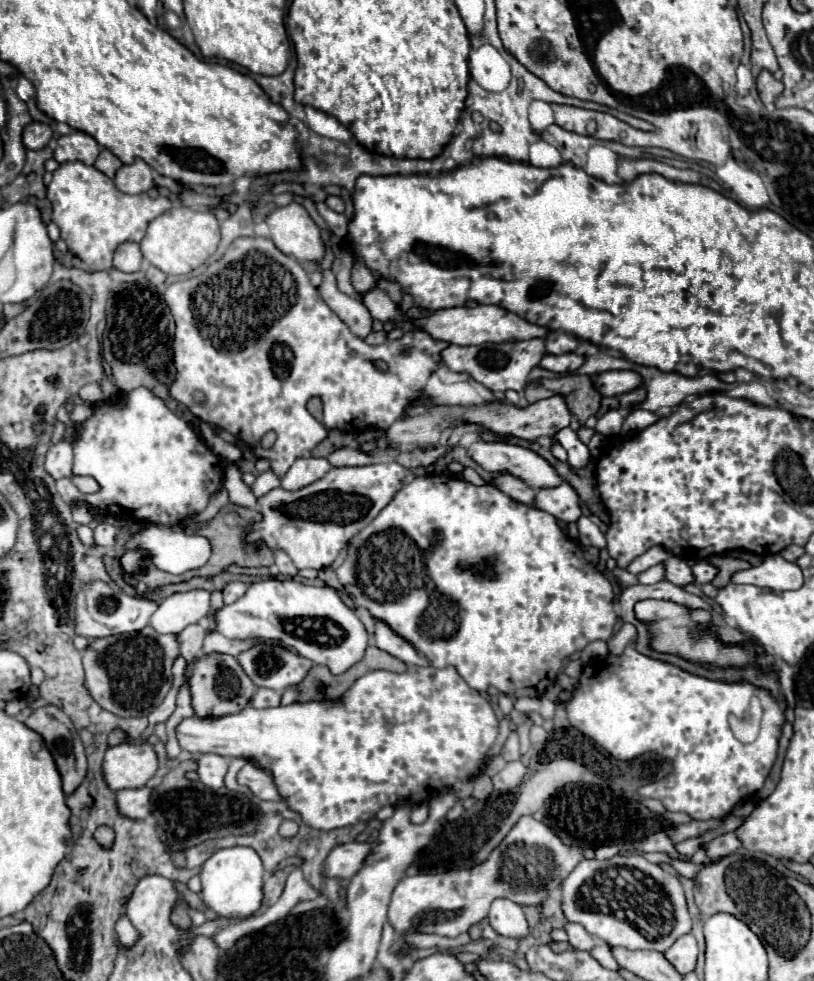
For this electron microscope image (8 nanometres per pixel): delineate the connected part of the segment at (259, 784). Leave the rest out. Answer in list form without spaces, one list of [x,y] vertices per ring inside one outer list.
[[[254,764],[242,766],[242,770],[238,772],[238,784],[246,786],[260,800],[280,800],[276,786],[272,784],[270,772],[264,772],[262,768],[256,768]]]

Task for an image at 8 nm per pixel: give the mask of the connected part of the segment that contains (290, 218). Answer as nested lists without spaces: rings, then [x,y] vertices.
[[[296,202],[280,206],[266,218],[266,224],[270,226],[274,246],[286,256],[314,264],[320,264],[326,256],[326,244],[320,228],[308,216],[304,206]]]

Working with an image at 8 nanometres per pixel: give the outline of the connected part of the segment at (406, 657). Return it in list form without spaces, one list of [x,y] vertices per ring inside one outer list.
[[[376,620],[374,644],[376,644],[380,650],[384,650],[384,652],[388,652],[388,654],[392,654],[392,656],[396,656],[396,658],[400,658],[404,664],[428,666],[428,660],[426,660],[422,654],[418,654],[418,652],[412,648],[412,644],[408,644],[402,636],[398,636],[396,632],[392,632],[392,628],[388,628],[388,624],[384,624],[384,622],[380,622],[380,620]]]

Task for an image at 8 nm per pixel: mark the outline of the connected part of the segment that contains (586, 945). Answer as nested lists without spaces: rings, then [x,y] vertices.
[[[566,924],[566,932],[570,936],[568,942],[574,950],[586,950],[586,952],[594,950],[594,946],[596,946],[594,938],[580,924]]]

